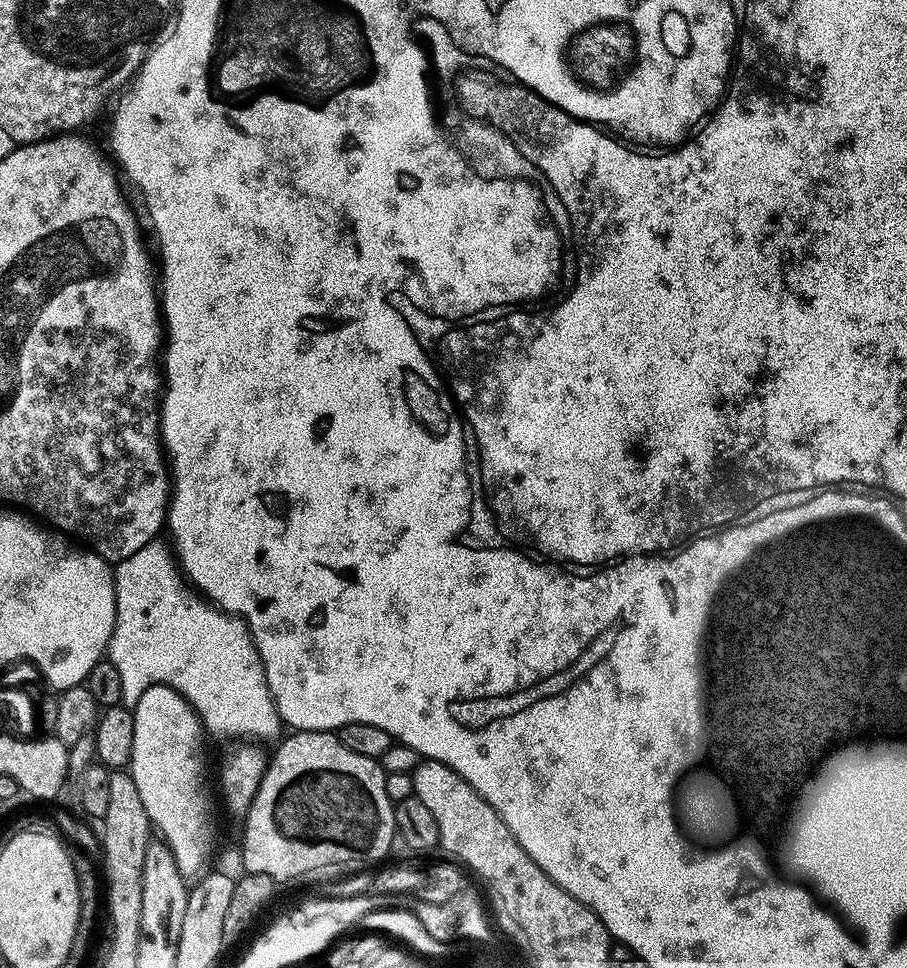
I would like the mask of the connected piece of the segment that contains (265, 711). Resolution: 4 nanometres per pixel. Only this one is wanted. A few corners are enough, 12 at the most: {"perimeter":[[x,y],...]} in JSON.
{"perimeter":[[167,543],[114,568],[106,656],[135,706],[165,684],[211,735],[275,741],[252,631]]}

